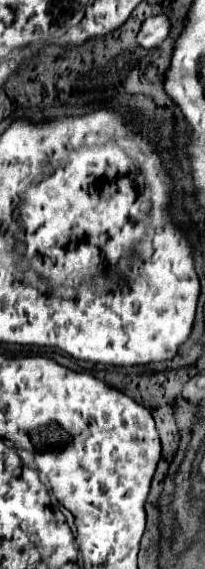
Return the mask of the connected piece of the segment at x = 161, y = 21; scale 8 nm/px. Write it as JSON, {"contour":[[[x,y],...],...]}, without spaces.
{"contour":[[[163,16],[147,18],[137,34],[137,44],[143,48],[155,48],[161,44],[169,34],[169,20]]]}

